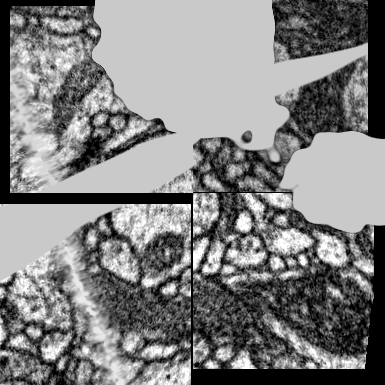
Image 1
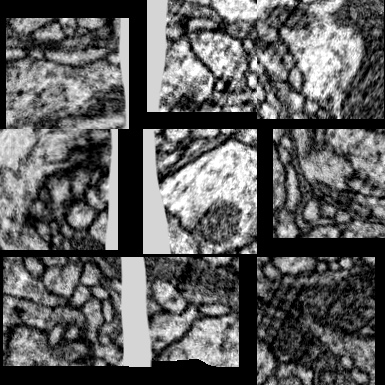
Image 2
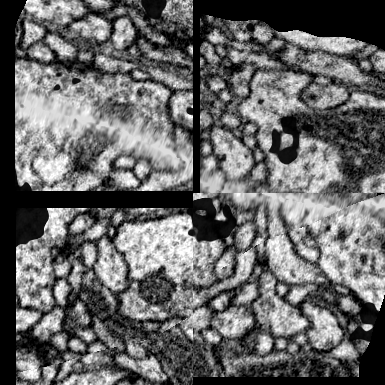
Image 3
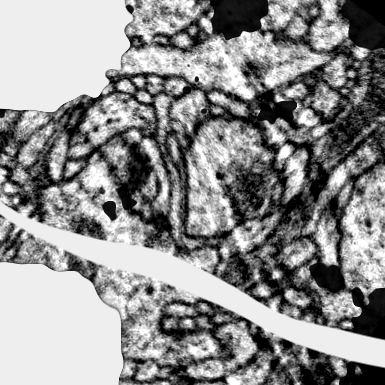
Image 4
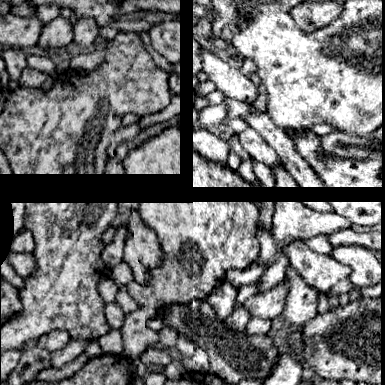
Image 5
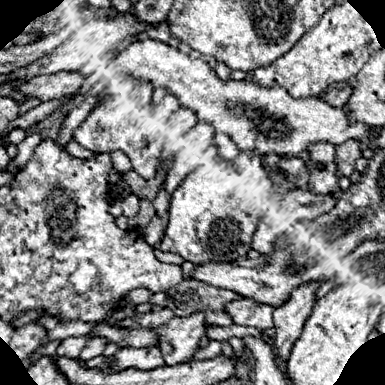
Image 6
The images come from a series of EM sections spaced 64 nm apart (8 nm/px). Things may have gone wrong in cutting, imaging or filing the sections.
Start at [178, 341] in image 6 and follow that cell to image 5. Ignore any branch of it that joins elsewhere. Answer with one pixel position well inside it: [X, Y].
[68, 355]

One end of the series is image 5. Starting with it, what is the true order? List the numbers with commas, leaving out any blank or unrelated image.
5, 3, 1, 2, 4, 6

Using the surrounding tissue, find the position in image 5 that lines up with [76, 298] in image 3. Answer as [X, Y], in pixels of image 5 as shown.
[127, 312]

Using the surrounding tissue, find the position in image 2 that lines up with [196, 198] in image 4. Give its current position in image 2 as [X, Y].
[197, 172]

